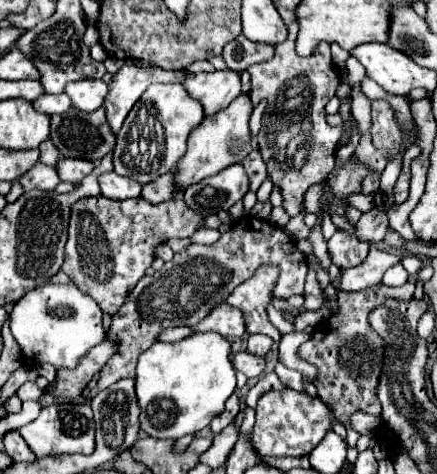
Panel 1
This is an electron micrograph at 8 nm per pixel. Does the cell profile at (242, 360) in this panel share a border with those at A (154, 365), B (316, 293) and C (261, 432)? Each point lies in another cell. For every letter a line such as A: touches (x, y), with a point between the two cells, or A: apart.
A: touches (232, 363)
B: apart
C: apart

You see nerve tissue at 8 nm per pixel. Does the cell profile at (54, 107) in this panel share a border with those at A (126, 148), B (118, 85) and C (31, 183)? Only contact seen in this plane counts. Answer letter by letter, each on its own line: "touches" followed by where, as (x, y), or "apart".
A: apart
B: apart
C: apart

